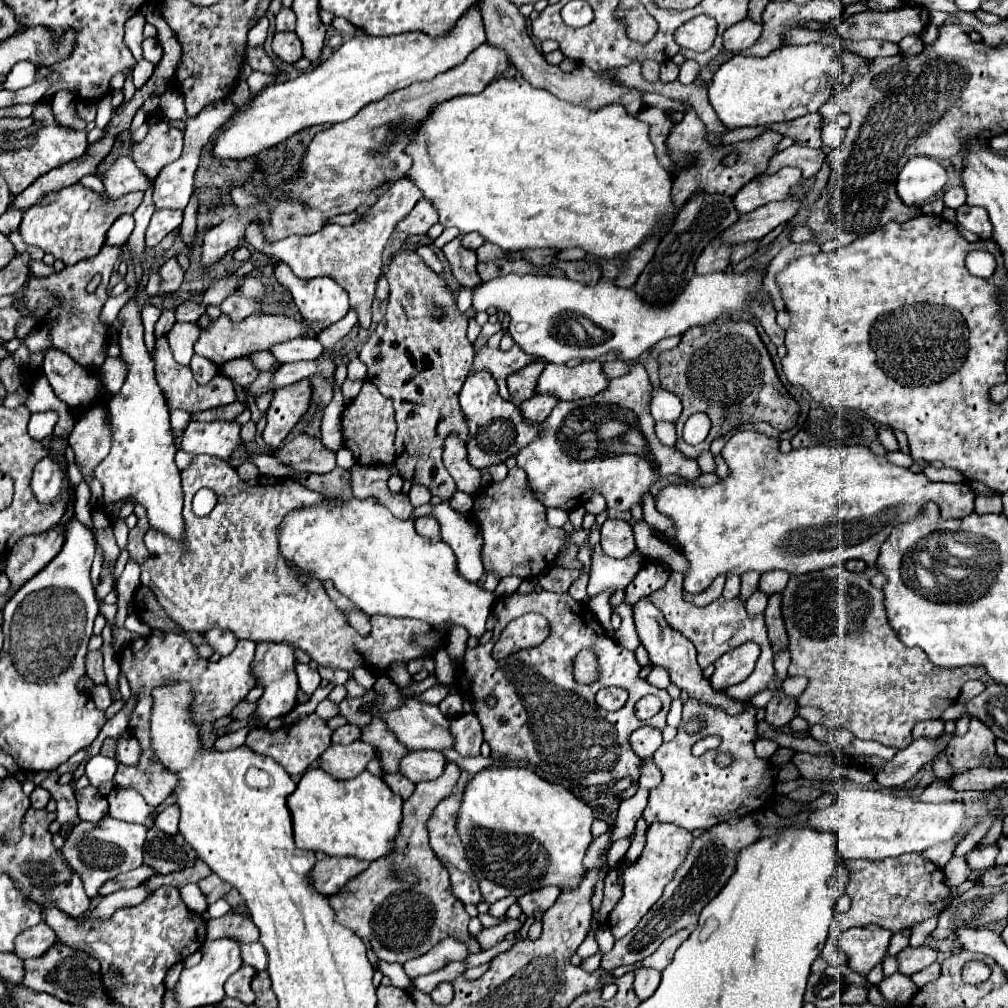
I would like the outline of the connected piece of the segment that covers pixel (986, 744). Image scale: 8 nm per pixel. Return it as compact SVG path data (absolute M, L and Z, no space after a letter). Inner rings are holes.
M972 718L968 732L963 736L953 735L945 752L953 762L954 771L976 767L994 768L993 764L984 762L986 756L996 754L995 736L980 720Z

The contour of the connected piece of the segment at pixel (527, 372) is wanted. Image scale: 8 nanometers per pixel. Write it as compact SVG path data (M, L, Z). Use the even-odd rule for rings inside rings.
M538 358L534 362L530 362L528 366L524 366L522 370L510 374L506 380L508 380L508 390L510 390L510 396L516 404L524 402L526 398L532 398L536 394L536 384L538 384L538 378L542 374L542 370L546 368L546 360Z

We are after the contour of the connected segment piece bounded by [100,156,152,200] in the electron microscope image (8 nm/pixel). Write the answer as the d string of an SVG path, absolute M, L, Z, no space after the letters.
M122 156L118 158L112 168L108 172L104 172L104 176L100 176L106 192L110 198L118 200L130 192L146 192L152 182L150 178L146 178L146 174L142 174L142 170L138 170L138 166L134 164L134 160L130 156Z

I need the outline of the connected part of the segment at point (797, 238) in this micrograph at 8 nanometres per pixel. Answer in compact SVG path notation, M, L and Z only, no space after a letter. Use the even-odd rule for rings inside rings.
M796 226L792 232L792 242L814 242L814 232L808 226Z

